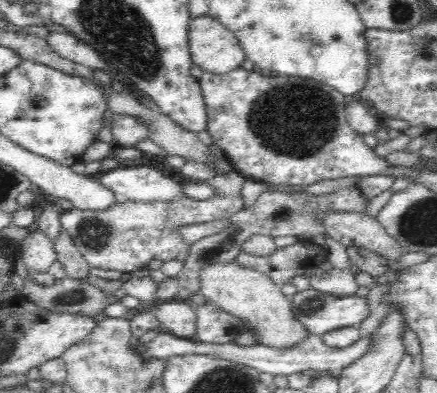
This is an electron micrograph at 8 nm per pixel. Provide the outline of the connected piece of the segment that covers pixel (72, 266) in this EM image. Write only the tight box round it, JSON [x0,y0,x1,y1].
[54,229,89,282]

